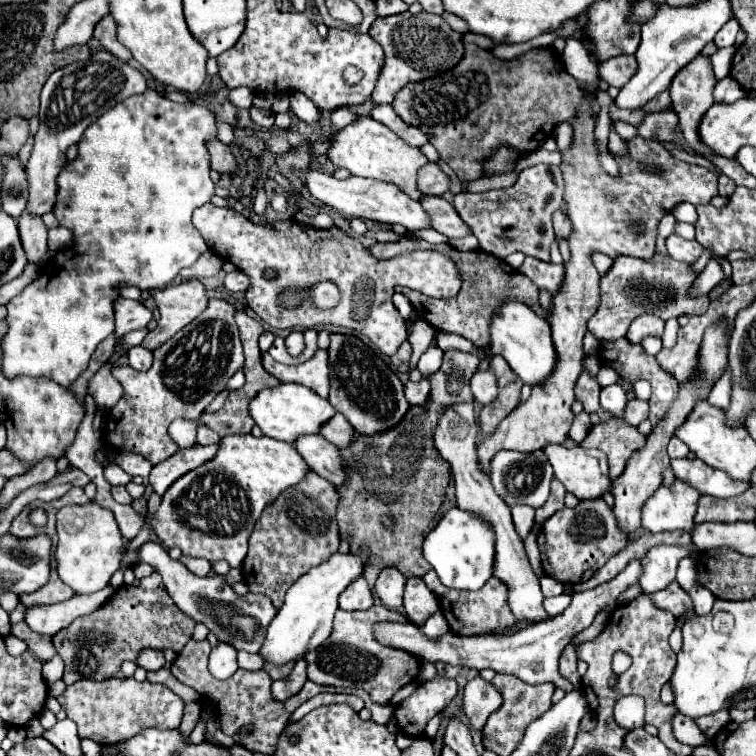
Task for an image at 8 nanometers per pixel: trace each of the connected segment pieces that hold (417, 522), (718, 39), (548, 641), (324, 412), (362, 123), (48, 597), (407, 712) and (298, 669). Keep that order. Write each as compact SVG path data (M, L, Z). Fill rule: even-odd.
M445 351L441 369L429 377L431 393L425 407L411 407L405 419L389 431L379 431L371 437L355 431L351 445L341 449L347 479L337 487L339 535L349 543L351 553L361 553L363 547L369 551L363 577L371 589L383 567L395 567L405 577L423 577L431 569L423 557L423 539L451 481L449 463L445 463L445 459L437 455L437 447L433 447L433 431L445 407L453 407L453 403L473 403L469 379L483 357L483 351ZM383 517L393 519L391 529L383 525Z
M733 17L733 19L729 19L721 29L719 29L719 33L715 35L715 45L717 47L731 47L731 45L735 45L735 37L737 37L737 33L739 33L739 23L737 23L737 19Z
M633 559L629 561L629 565L611 581L591 589L591 591L583 591L583 593L573 593L573 601L571 605L557 617L545 619L545 623L535 623L523 631L517 631L513 635L473 635L473 637L459 637L453 633L443 635L441 641L429 641L419 627L409 625L399 625L399 623L381 623L373 629L375 639L397 647L397 649L405 649L417 657L421 657L423 661L443 661L443 663L451 663L451 665L459 665L459 667L473 667L473 669L493 669L497 673L513 673L517 675L521 681L537 685L537 683L545 683L551 681L555 683L557 688L562 689L566 693L574 690L573 685L559 675L558 663L563 649L571 643L571 639L583 631L585 627L591 625L591 621L595 619L595 615L599 611L613 611L617 605L613 601L617 601L619 593L627 591L631 585L639 583L643 571L643 563L641 559Z
M279 383L277 387L267 387L265 391L259 391L259 395L255 395L255 399L251 399L249 415L261 427L263 435L293 443L297 435L319 433L319 427L335 415L335 409L331 407L331 403L327 399L319 397L309 387L295 385L295 383Z
M357 115L349 127L333 133L329 137L329 149L325 155L333 165L349 169L355 177L371 177L395 183L411 199L421 199L421 191L417 189L417 169L427 163L427 157L417 147L403 143L389 127L377 123L371 117Z
M51 567L49 583L47 583L45 587L37 589L35 593L21 595L21 603L27 605L27 607L29 607L29 603L31 603L31 605L35 605L35 603L45 603L45 605L49 605L49 603L61 603L61 601L67 601L67 599L71 599L73 595L75 595L75 593L73 593L65 583L61 583L61 579L57 577L55 569Z
M435 677L433 681L425 681L419 689L401 701L395 709L395 719L401 733L417 737L423 733L427 721L435 717L457 693L455 679Z
M297 659L295 667L287 679L273 681L271 695L275 701L287 701L289 697L293 697L301 691L305 681L307 681L307 663L305 663L305 659Z

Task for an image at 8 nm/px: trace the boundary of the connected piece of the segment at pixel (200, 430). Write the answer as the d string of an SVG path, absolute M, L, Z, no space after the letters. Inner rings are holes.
M201 423L201 425L197 425L197 443L215 445L215 443L219 443L219 435L215 431L209 431L209 427L205 427Z

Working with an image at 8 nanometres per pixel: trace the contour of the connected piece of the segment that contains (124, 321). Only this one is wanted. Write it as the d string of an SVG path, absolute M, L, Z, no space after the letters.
M119 297L115 301L115 335L123 337L125 333L145 329L149 321L153 319L151 311L141 303L133 299L123 299Z

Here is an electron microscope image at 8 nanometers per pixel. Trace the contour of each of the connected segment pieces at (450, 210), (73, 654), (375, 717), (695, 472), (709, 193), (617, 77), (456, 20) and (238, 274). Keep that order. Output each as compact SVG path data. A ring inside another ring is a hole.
M427 195L427 197L421 199L421 205L423 205L425 211L429 213L429 217L431 217L431 221L433 221L431 225L433 225L435 231L447 235L449 239L453 239L453 237L455 237L455 239L461 239L461 237L471 235L471 233L469 233L469 225L457 215L455 207L453 207L451 203L447 203L445 199Z
M153 571L137 585L119 587L101 609L77 617L69 627L53 635L53 645L65 663L63 681L67 685L81 679L103 681L117 675L123 661L135 661L147 647L181 651L191 639L193 627L195 621L177 609L163 587L161 575Z
M356 687L352 690L352 693L360 697L367 708L371 712L371 719L379 725L386 725L392 715L392 707L390 704L379 705L378 703L372 702L369 693L363 689Z
M675 459L671 461L675 479L681 479L689 485L693 485L701 495L713 495L713 497L731 497L743 493L751 483L741 479L731 479L725 471L709 467L701 459Z
M589 97L581 103L577 111L575 143L569 151L563 151L561 171L565 177L565 203L569 205L569 219L573 223L573 233L569 237L571 259L565 263L565 281L557 297L553 297L551 305L551 331L553 343L559 353L557 367L549 379L541 385L535 385L531 397L513 409L497 427L493 437L485 439L479 447L479 463L485 473L489 473L489 461L499 449L515 449L515 451L535 451L545 443L563 443L569 437L571 423L575 413L571 409L575 401L575 383L581 375L583 361L583 335L587 331L589 317L597 311L599 305L599 273L591 263L591 251L607 253L609 257L629 255L639 259L651 259L655 253L655 235L657 223L665 213L669 213L681 201L689 201L693 205L709 203L711 197L719 195L717 175L705 167L689 165L685 161L677 161L669 155L669 151L651 139L631 139L631 153L627 159L617 157L621 167L621 177L609 177L597 159L597 147L593 137L595 121L591 119ZM639 163L647 163L651 167L661 167L663 175L655 175L649 171L641 171Z
M617 55L613 59L607 59L605 63L599 63L599 77L613 85L613 87L623 87L637 71L637 61L635 55Z
M445 11L441 17L443 17L443 19L445 19L445 21L447 21L447 23L449 23L449 25L457 31L457 33L465 33L465 31L470 31L469 27L467 27L467 23L465 23L461 17L453 15L453 13L447 13L447 11Z
M241 269L233 271L233 273L227 273L227 277L223 279L223 285L227 291L231 293L237 293L237 291L247 291L249 287L249 275L245 275Z

